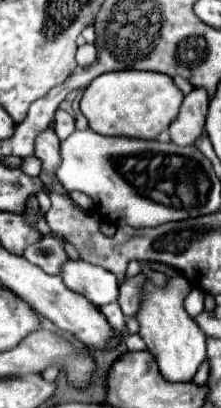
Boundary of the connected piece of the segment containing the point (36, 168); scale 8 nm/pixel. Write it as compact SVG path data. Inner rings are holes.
M33 157L33 159L21 159L19 169L25 171L27 175L39 175L41 173L41 161L37 157Z

